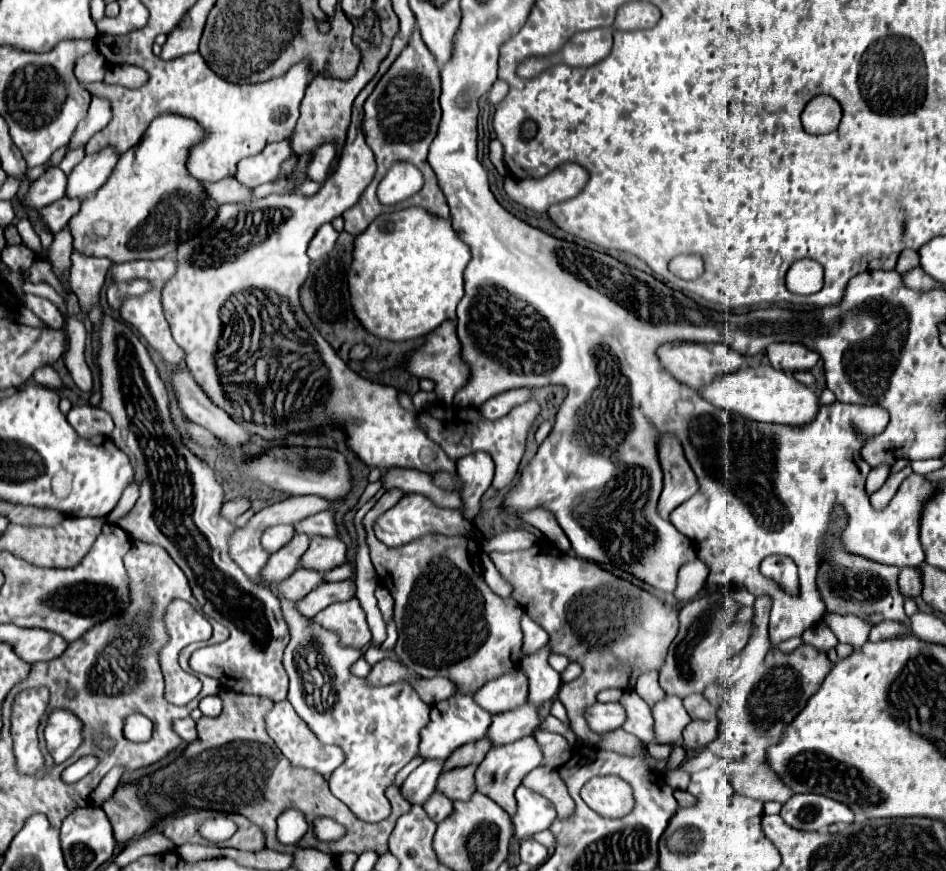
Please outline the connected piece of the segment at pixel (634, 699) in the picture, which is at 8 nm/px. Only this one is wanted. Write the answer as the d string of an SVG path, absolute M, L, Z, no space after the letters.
M634 690L624 692L620 698L620 704L626 712L626 720L624 720L622 728L626 732L632 732L634 736L638 736L646 744L654 742L654 734L652 734L654 720L652 720L650 706Z

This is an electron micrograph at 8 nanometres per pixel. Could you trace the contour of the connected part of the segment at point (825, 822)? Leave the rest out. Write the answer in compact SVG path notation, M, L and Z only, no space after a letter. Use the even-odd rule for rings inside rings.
M796 794L780 810L782 820L796 830L822 830L836 822L854 822L848 806L820 796L820 794Z

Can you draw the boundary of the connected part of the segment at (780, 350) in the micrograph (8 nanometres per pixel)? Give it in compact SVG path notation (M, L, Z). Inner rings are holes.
M788 342L768 346L766 354L770 358L770 364L776 370L784 370L784 372L804 372L804 370L810 370L818 362L818 358L820 358L818 352L808 350L802 344L788 344Z

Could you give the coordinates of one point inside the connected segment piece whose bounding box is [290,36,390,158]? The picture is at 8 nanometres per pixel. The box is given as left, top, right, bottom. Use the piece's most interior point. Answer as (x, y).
(325, 112)

